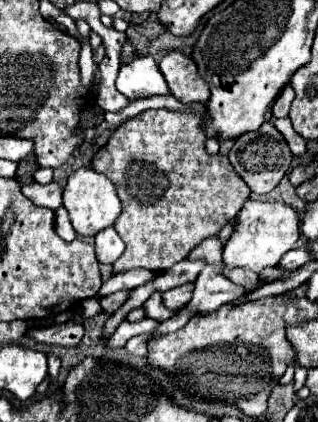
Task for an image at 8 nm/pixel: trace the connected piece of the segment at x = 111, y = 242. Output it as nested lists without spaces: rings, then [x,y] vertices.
[[[113,226],[101,230],[95,236],[95,254],[103,264],[113,264],[123,254],[123,242]]]

